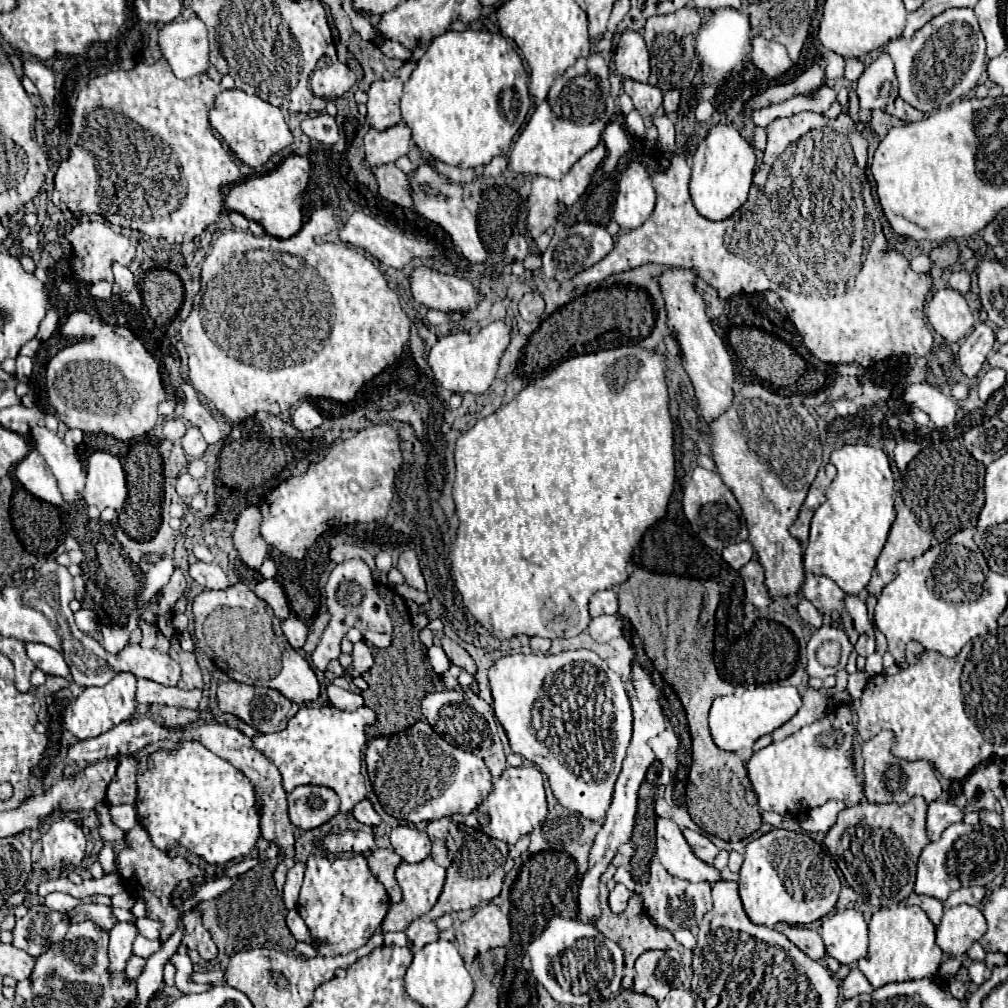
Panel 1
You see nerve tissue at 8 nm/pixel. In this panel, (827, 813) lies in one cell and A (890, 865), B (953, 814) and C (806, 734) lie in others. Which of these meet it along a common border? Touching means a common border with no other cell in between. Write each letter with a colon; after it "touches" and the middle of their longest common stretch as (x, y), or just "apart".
A: touches (836, 819)
B: apart
C: touches (823, 803)

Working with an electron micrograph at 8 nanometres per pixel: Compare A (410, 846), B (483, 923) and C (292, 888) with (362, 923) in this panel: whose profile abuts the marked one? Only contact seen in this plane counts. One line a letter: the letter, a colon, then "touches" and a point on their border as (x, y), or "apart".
A: apart
B: apart
C: touches (300, 886)

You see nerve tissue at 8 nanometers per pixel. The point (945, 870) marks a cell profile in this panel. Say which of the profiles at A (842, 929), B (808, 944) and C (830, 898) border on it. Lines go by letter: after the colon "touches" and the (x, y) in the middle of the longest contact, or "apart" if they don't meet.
A: apart
B: apart
C: apart

